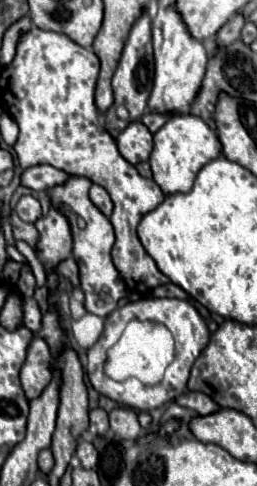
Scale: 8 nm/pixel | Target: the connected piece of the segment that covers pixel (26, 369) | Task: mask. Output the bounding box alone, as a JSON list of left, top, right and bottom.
[21,336,53,400]

